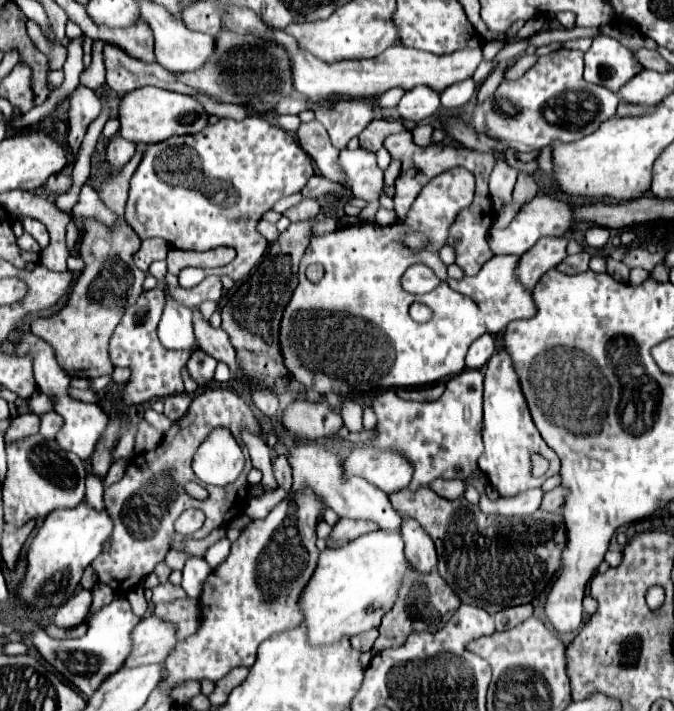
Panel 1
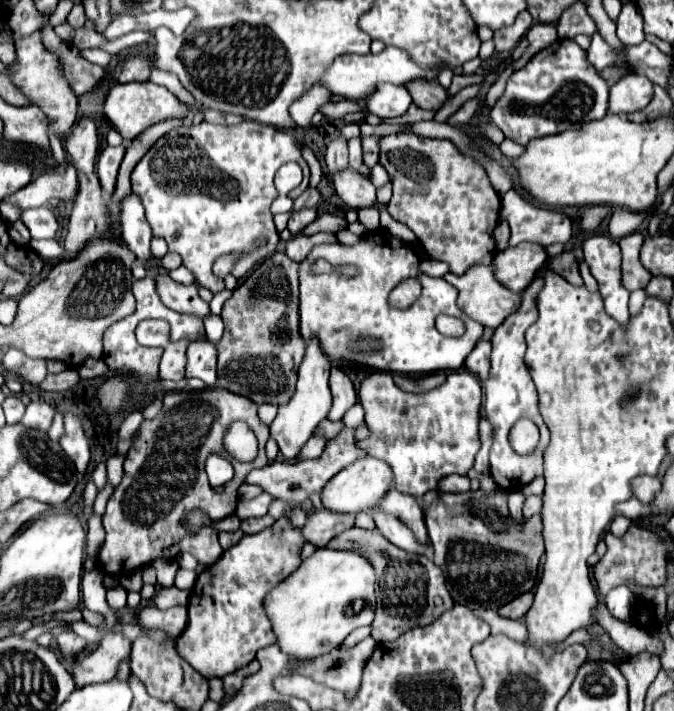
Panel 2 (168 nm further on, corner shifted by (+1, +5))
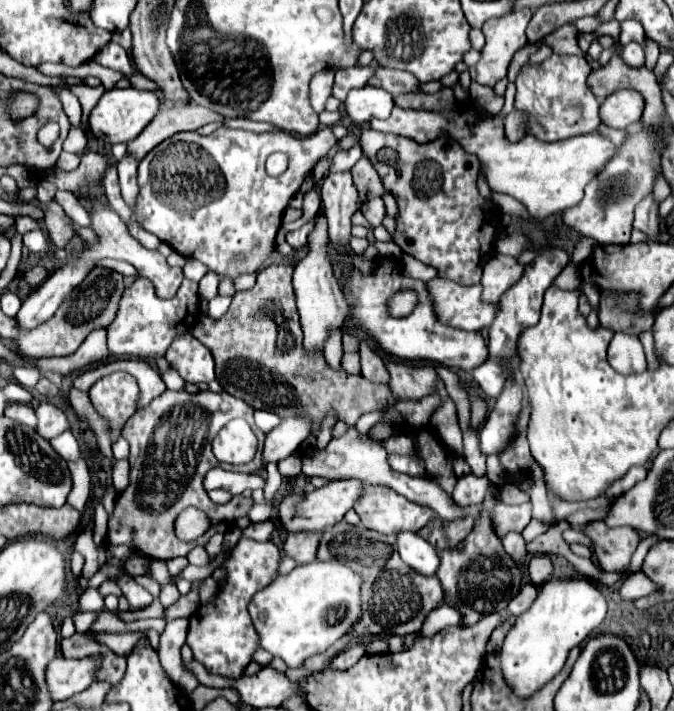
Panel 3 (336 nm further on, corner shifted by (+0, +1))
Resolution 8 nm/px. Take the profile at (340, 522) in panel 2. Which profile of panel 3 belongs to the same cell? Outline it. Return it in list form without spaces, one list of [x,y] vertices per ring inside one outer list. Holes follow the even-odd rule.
[[[300,532],[300,534],[290,534],[284,542],[284,556],[290,556],[298,564],[308,564],[316,558],[318,550],[318,540],[320,532]]]

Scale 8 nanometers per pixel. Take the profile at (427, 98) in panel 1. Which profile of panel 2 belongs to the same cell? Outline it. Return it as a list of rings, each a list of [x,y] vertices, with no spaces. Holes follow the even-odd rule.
[[[379,84],[377,92],[369,96],[367,110],[379,118],[395,118],[409,110],[413,98],[405,86]]]

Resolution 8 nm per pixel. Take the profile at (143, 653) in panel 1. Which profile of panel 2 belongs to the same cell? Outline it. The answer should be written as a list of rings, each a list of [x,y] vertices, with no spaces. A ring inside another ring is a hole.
[[[123,632],[107,634],[97,646],[97,650],[87,654],[81,660],[79,668],[73,670],[77,688],[85,684],[113,680],[117,676],[121,662],[127,660],[129,654],[131,654],[131,640]]]

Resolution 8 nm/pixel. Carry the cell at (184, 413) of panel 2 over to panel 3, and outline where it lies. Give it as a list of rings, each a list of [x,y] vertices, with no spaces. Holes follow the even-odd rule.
[[[166,390],[162,396],[152,400],[150,408],[138,410],[122,428],[122,436],[130,444],[130,486],[120,494],[108,522],[108,542],[126,546],[134,544],[144,556],[170,560],[176,556],[186,556],[194,546],[204,546],[214,532],[224,530],[240,516],[248,516],[254,504],[252,498],[232,496],[228,504],[214,504],[202,488],[206,472],[212,466],[218,466],[218,460],[212,454],[212,440],[220,428],[234,418],[244,418],[258,436],[256,458],[246,464],[246,472],[256,472],[262,468],[260,458],[264,432],[258,432],[254,426],[254,408],[228,392],[214,394],[206,390],[188,394],[186,390]],[[188,506],[202,510],[210,518],[208,532],[194,542],[182,542],[174,534],[174,520]]]

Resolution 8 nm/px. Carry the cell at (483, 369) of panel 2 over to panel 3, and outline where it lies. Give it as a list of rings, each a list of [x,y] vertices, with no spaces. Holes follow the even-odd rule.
[[[488,358],[476,370],[472,370],[472,376],[474,376],[476,384],[482,388],[482,392],[486,396],[492,396],[492,398],[496,398],[502,392],[504,380],[506,380],[504,378],[504,370],[502,370],[500,364],[491,358]]]

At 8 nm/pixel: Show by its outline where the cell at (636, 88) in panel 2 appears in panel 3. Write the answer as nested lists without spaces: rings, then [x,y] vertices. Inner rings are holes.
[[[618,90],[600,106],[602,124],[614,130],[626,130],[642,118],[644,98],[634,90]]]

